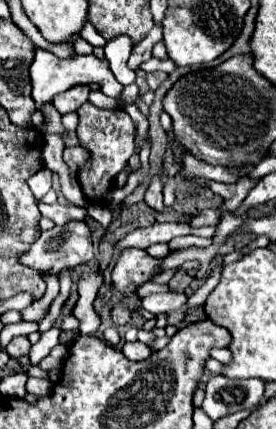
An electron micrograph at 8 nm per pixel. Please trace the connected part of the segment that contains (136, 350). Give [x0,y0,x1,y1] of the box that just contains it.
[123,342,151,360]

